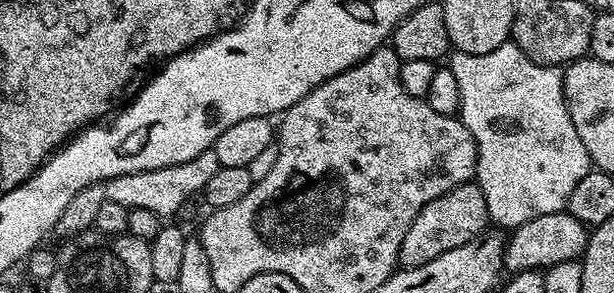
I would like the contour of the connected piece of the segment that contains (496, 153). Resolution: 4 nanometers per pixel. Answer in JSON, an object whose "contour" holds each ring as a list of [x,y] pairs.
{"contour":[[[512,40],[488,54],[472,55],[455,51],[448,67],[460,85],[459,117],[477,144],[475,183],[484,194],[493,225],[513,230],[541,215],[565,211],[576,183],[592,170],[587,147],[581,141],[568,114],[563,90],[564,70],[559,65],[532,62]]]}

